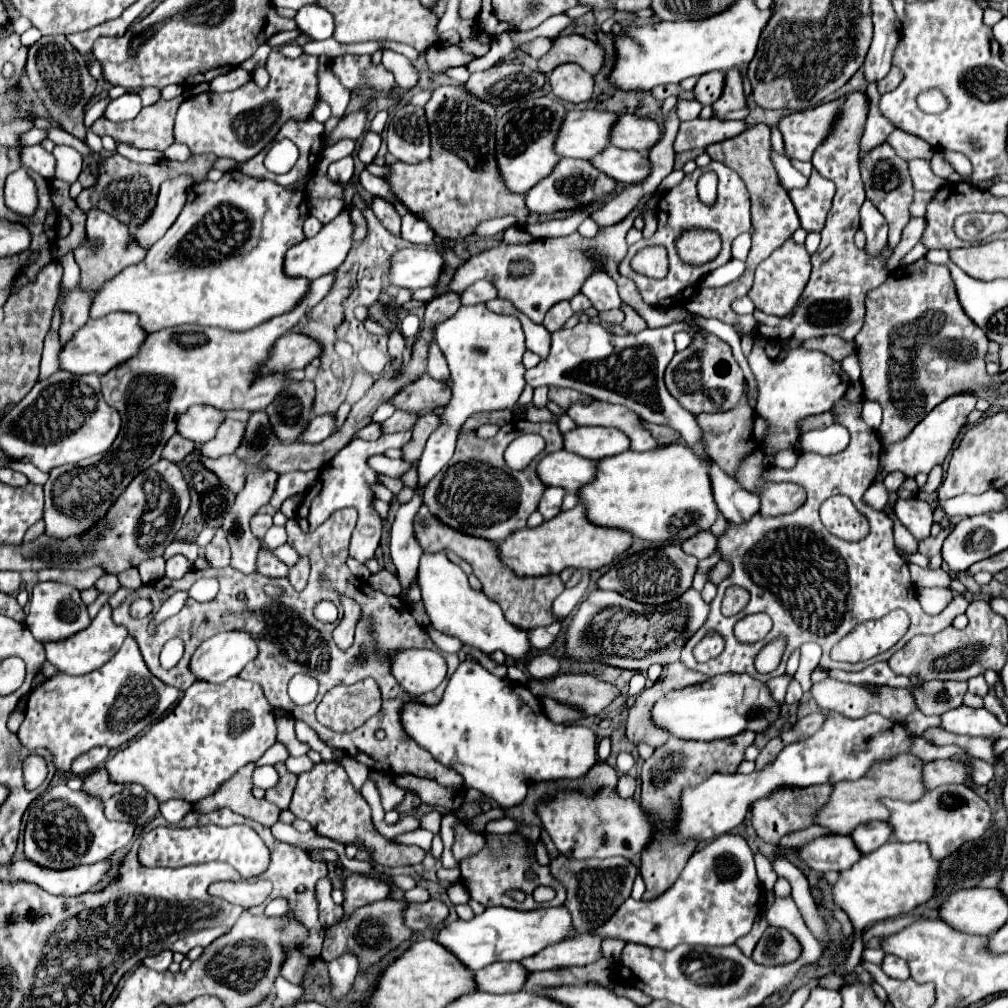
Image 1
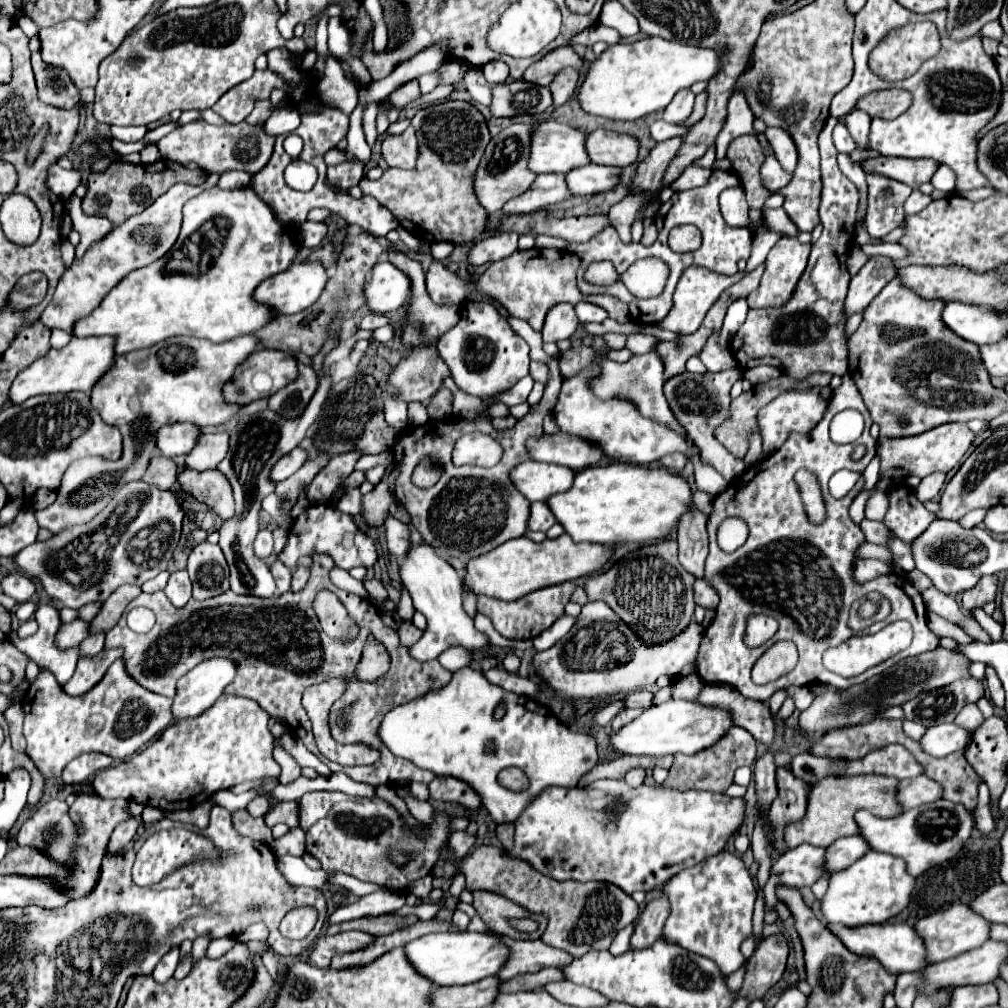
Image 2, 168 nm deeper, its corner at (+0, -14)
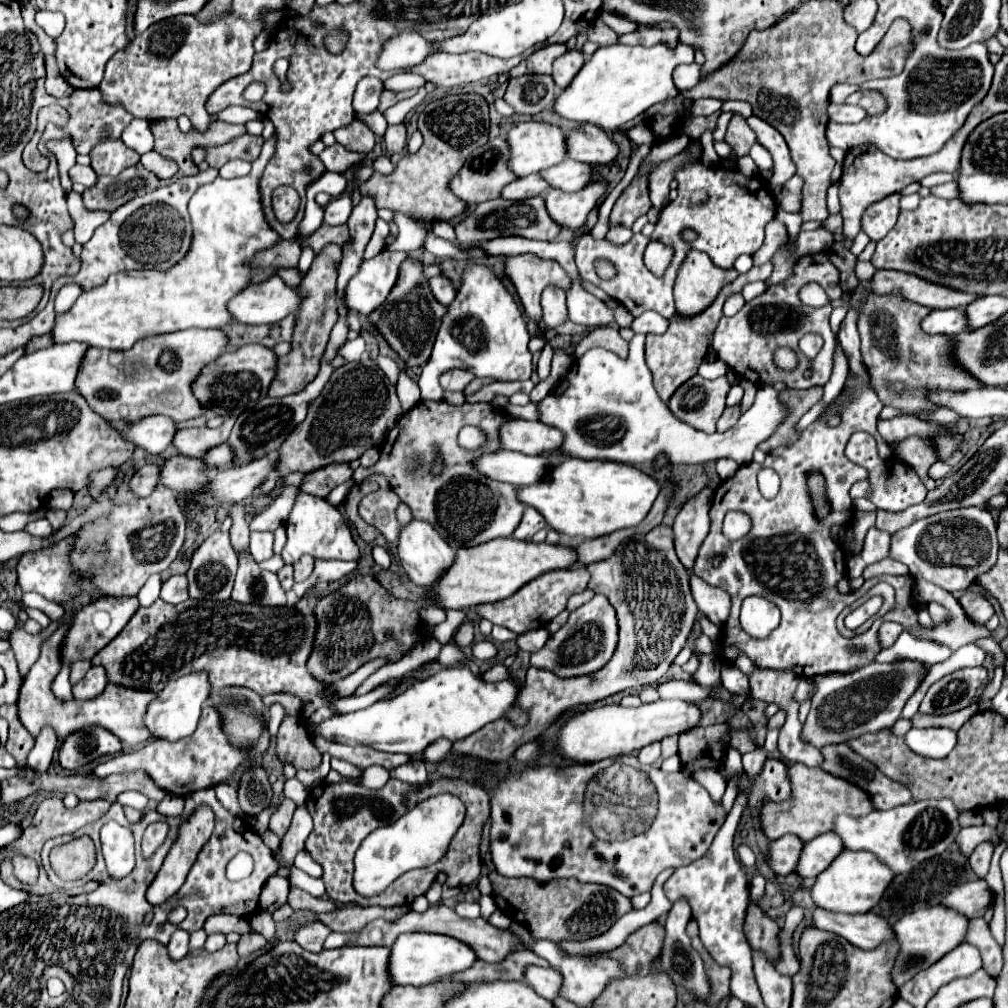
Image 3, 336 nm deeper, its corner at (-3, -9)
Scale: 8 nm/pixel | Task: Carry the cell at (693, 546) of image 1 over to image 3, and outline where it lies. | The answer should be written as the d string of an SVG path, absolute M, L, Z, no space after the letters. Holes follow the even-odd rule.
M707 487L701 493L697 493L695 497L691 497L679 511L675 525L673 525L677 557L689 571L695 563L701 541L709 533L711 497L713 497L713 491Z

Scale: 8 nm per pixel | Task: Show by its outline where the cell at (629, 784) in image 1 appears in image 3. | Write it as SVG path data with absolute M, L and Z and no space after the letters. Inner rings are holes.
M657 741L639 751L639 761L641 761L641 765L653 765L653 763L657 763L659 757L661 757L661 745L659 745Z

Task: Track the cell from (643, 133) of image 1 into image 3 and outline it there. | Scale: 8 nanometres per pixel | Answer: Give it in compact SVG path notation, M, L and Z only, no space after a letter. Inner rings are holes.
M581 125L567 133L567 157L587 165L611 163L619 153L617 143L595 125Z

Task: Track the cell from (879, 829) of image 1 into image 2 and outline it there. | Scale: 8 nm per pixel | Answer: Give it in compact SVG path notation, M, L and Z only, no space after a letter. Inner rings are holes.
M864 836L840 838L840 840L836 840L836 844L832 844L828 848L826 868L828 868L828 872L844 870L844 868L852 866L856 860L860 860L868 850L870 850L870 846Z

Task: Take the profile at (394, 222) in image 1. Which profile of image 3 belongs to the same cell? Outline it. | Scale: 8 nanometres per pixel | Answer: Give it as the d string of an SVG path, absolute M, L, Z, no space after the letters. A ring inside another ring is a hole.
M411 257L409 261L405 261L401 265L395 287L391 289L385 303L379 305L379 309L375 309L369 315L369 321L377 327L377 331L383 335L383 339L389 343L389 347L411 369L411 367L421 367L431 357L435 333L439 329L439 317L443 313L445 313L445 307L435 301L435 297L431 295L429 283L423 277L421 261Z

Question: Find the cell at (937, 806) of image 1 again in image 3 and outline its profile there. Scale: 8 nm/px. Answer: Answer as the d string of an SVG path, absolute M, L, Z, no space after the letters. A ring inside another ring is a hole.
M947 799L907 803L889 811L871 811L865 817L837 815L833 833L841 837L843 847L851 851L869 851L893 873L907 873L927 857L943 853L959 833L959 811Z

